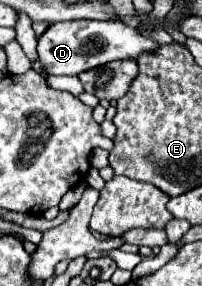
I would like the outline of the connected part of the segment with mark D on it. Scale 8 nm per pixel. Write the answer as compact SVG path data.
M63 21L53 23L37 39L37 53L43 69L49 75L79 75L93 67L105 65L115 59L137 59L143 51L155 49L157 43L139 35L123 21Z

